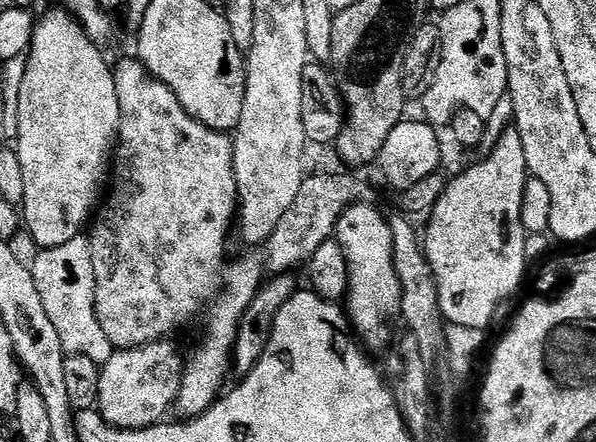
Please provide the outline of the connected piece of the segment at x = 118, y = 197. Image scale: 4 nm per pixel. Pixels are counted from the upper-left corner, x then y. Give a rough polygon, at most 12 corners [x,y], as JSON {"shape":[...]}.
{"shape":[[116,63],[87,230],[118,350],[205,310],[175,410],[222,393],[260,265],[225,263],[233,139]]}

